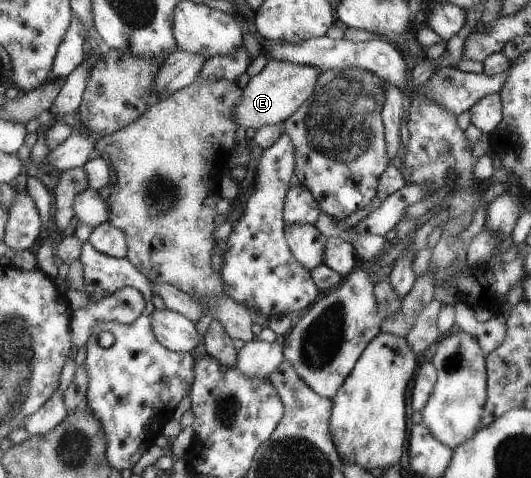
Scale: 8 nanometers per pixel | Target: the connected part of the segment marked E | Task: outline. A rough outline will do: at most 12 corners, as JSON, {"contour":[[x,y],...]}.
{"contour":[[266,60],[232,116],[246,129],[282,123],[323,70]]}

